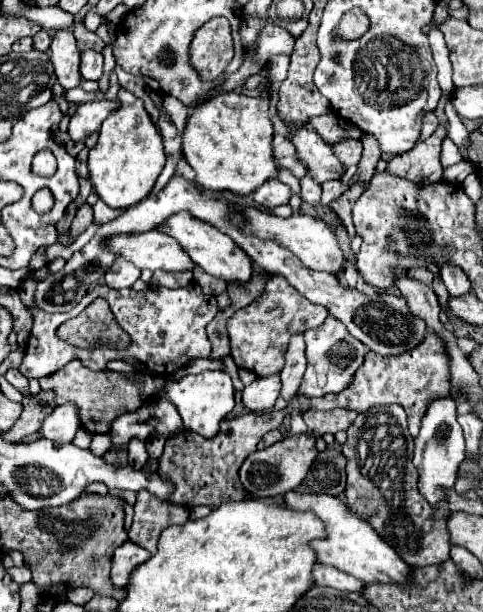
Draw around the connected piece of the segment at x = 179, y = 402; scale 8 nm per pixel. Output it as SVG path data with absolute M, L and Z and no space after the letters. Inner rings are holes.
M206 370L202 374L188 374L180 380L166 380L164 386L158 390L160 394L166 394L166 398L178 408L178 414L184 420L184 428L198 432L206 438L214 436L218 432L218 424L222 418L226 418L234 408L234 386L230 376L224 370Z

